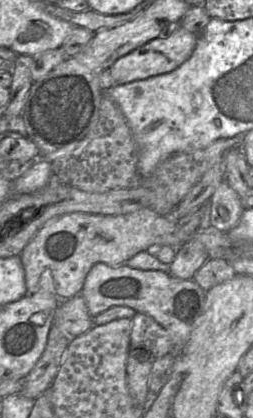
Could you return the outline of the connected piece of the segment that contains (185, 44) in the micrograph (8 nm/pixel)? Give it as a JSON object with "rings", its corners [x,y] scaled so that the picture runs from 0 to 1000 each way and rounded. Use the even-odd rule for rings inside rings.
{"rings":[[[708,60],[664,65],[644,86],[613,91],[474,136],[439,156],[431,170],[455,203],[565,191],[692,167],[751,139],[775,112],[779,91],[783,84],[739,74]]]}

